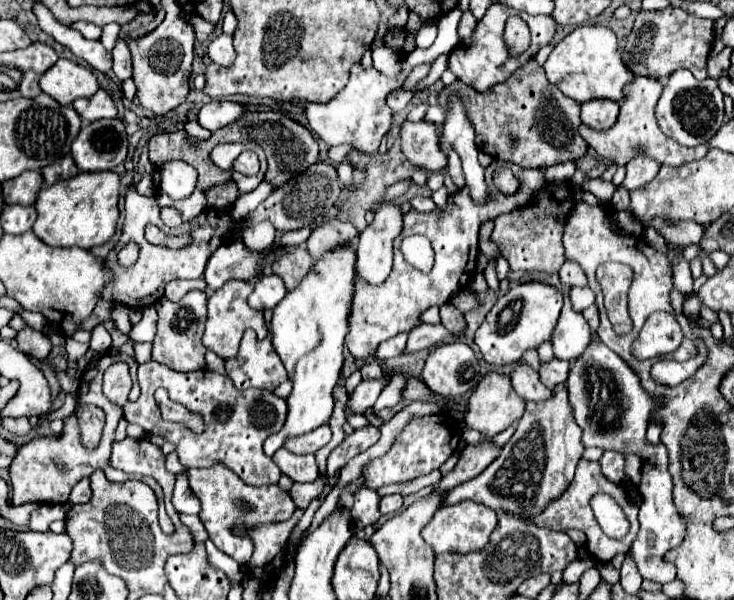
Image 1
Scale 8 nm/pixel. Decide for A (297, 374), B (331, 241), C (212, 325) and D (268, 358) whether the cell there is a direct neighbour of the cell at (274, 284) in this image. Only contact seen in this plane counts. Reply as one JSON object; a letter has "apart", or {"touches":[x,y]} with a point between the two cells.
{"A":{"touches":[280,301]},"B":"apart","C":{"touches":[247,300]},"D":"apart"}

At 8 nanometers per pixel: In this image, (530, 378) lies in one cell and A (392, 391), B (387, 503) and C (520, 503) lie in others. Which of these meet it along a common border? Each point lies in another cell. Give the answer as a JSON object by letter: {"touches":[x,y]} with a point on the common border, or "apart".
{"A":"apart","B":"apart","C":{"touches":[541,401]}}

